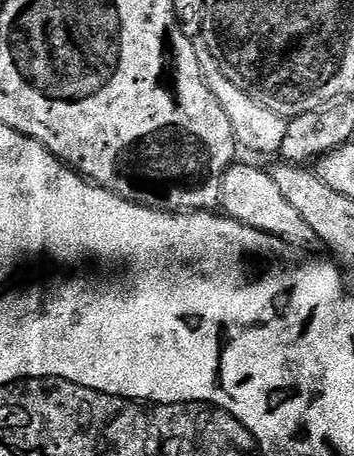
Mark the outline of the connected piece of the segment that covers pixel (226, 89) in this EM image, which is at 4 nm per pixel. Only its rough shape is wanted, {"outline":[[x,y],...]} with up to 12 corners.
{"outline":[[206,35],[192,39],[236,143],[276,155],[288,119],[225,76]]}

